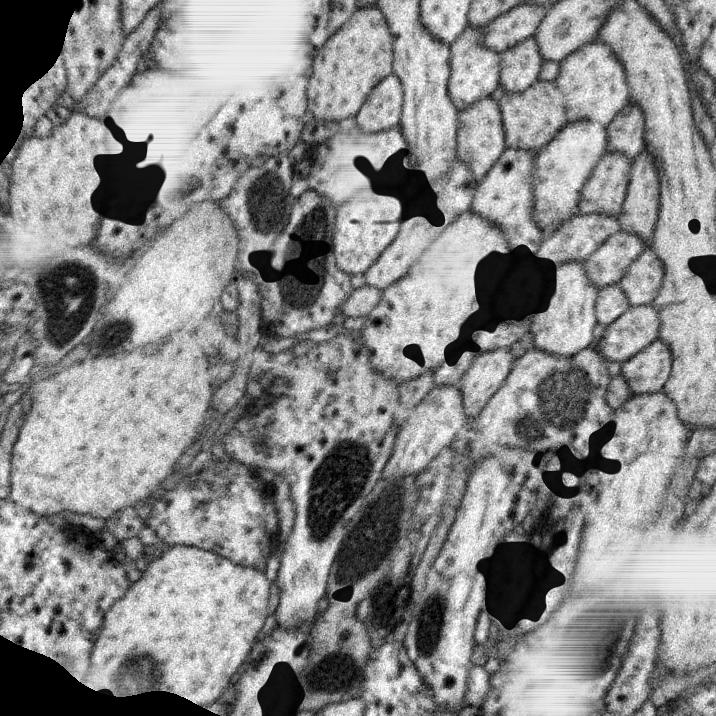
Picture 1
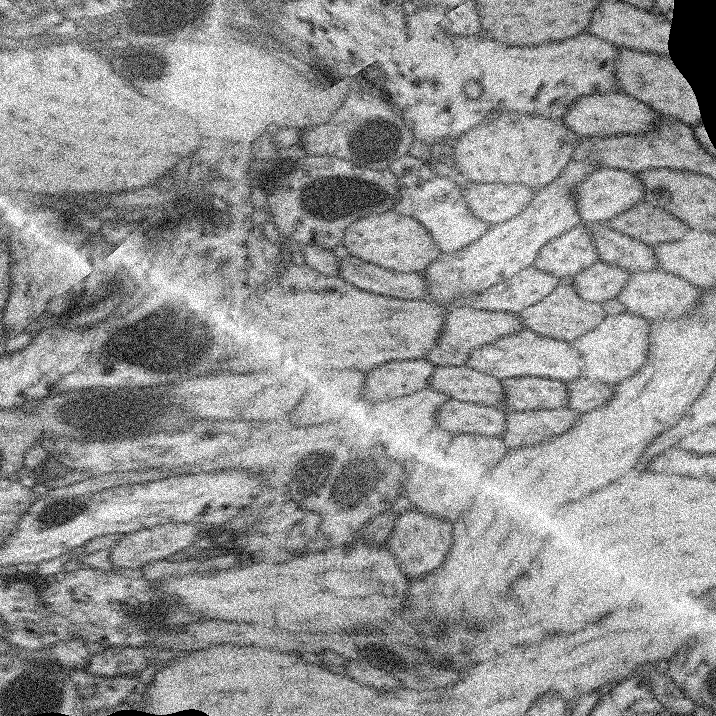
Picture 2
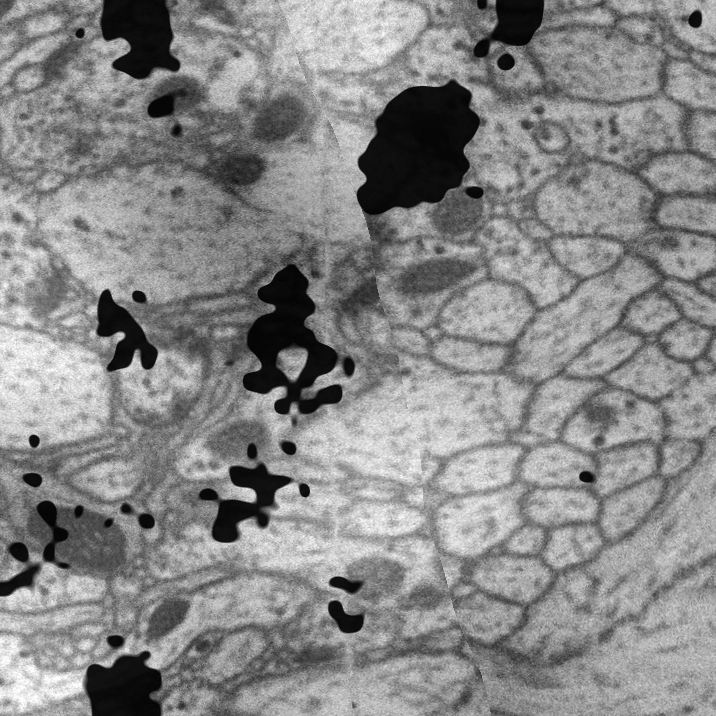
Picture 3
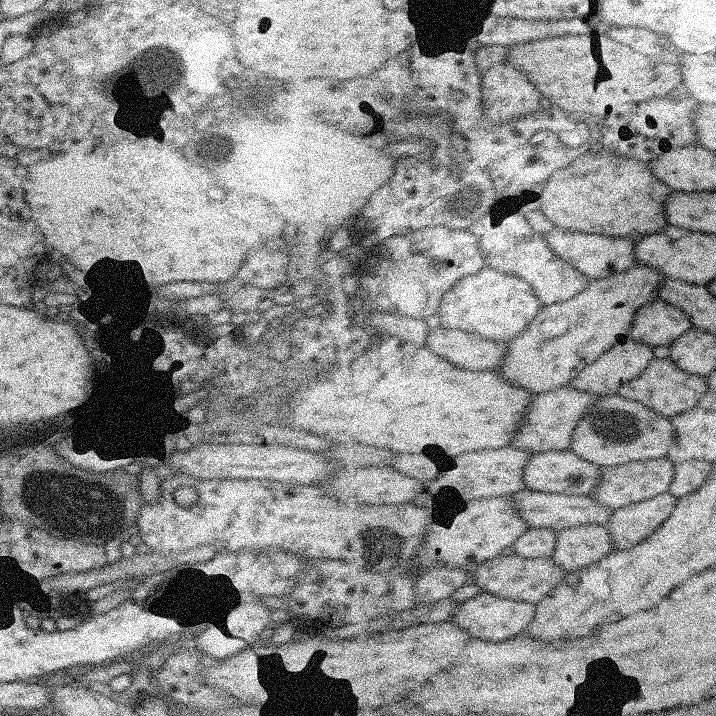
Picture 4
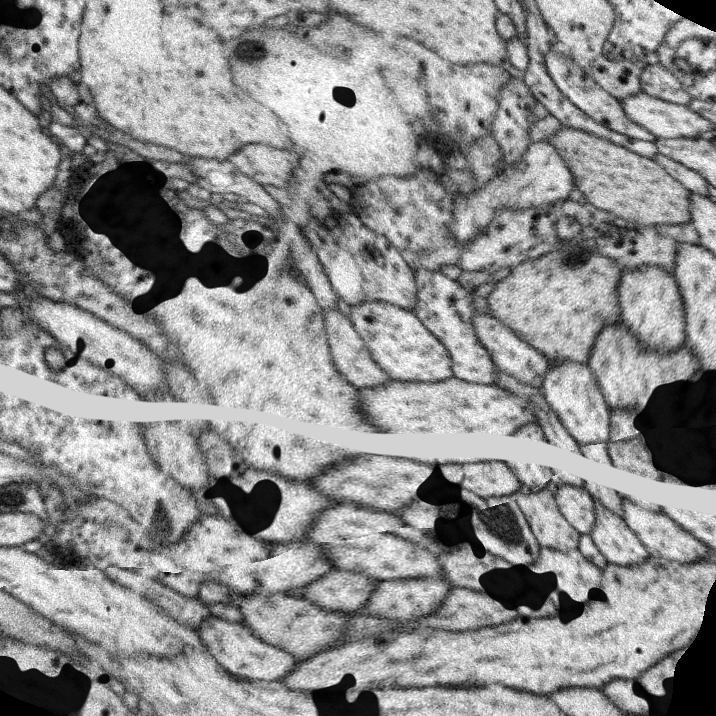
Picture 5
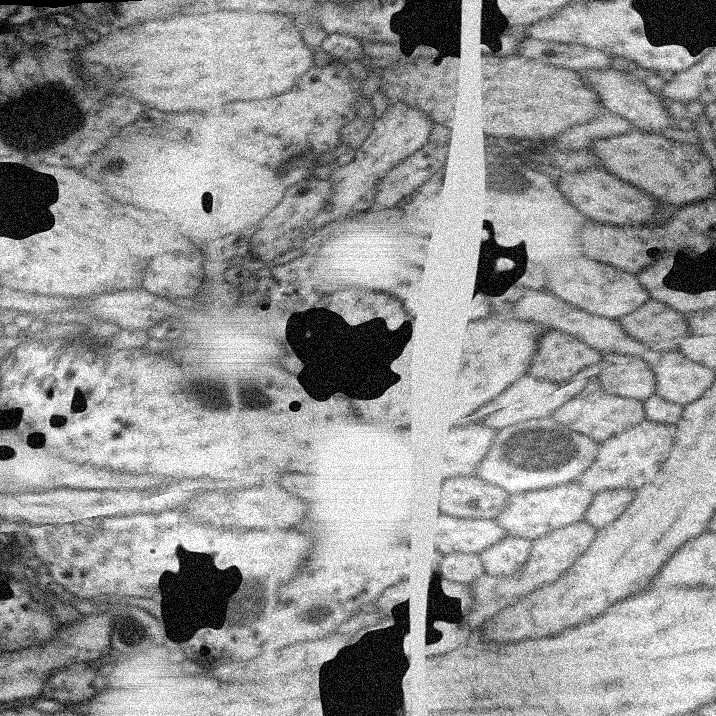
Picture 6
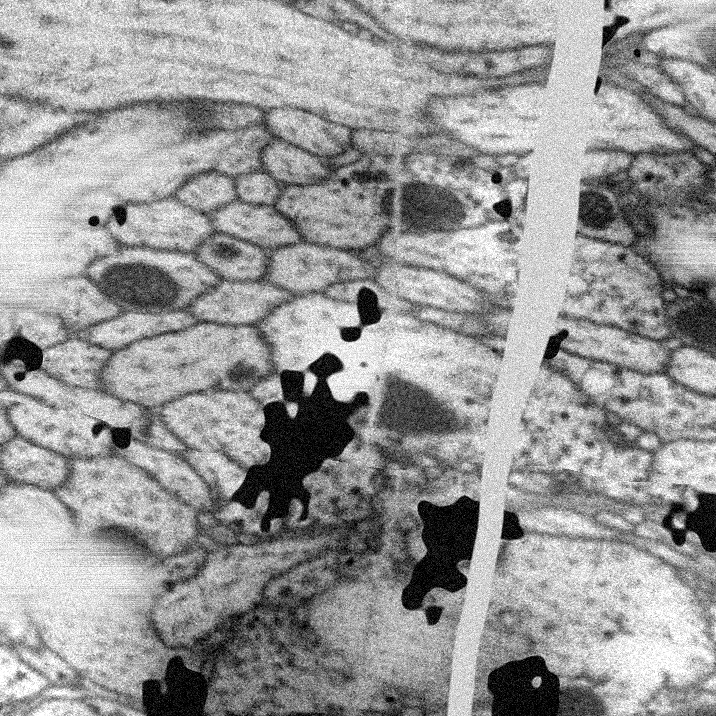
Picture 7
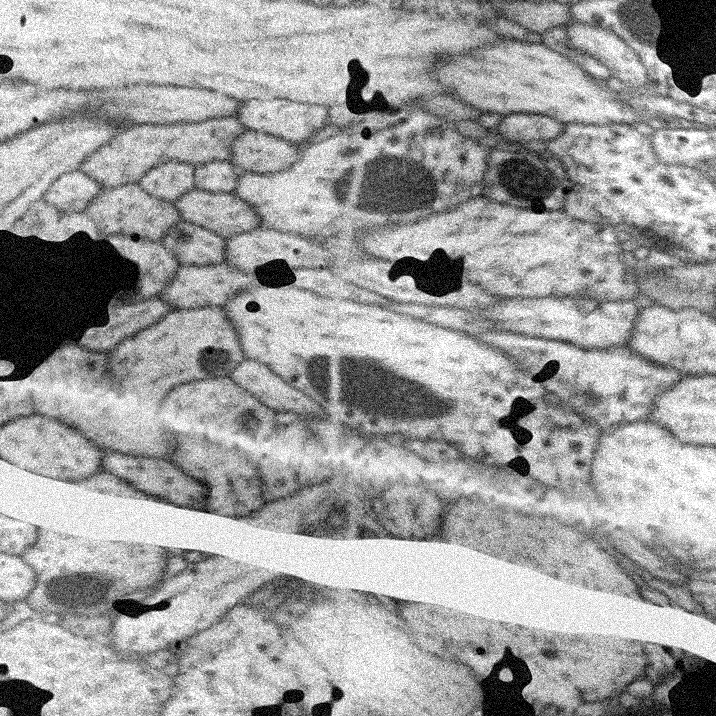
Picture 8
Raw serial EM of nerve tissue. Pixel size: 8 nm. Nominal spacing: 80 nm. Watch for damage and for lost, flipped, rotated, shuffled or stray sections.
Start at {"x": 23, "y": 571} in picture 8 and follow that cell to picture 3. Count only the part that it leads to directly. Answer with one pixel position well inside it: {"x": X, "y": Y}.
{"x": 671, "y": 174}

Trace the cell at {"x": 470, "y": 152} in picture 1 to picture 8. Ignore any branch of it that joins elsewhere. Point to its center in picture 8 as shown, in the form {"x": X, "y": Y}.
{"x": 101, "y": 333}

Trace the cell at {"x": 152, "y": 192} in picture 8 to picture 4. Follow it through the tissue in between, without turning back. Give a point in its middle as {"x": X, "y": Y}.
{"x": 584, "y": 545}

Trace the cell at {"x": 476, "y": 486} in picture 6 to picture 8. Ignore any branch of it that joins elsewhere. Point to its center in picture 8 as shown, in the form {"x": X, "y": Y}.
{"x": 188, "y": 244}

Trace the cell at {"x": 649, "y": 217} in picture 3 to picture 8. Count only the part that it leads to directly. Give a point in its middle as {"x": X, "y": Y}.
{"x": 84, "y": 563}

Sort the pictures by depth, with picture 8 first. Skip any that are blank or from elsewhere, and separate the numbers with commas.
8, 7, 6, 5, 4, 3, 2, 1

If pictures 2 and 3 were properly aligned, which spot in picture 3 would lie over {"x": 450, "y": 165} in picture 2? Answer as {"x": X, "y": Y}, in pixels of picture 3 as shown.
{"x": 541, "y": 221}

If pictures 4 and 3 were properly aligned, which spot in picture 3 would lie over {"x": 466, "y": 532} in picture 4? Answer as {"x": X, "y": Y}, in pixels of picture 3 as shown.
{"x": 450, "y": 532}

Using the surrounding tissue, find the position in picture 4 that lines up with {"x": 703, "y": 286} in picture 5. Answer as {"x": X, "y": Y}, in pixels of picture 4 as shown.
{"x": 715, "y": 132}

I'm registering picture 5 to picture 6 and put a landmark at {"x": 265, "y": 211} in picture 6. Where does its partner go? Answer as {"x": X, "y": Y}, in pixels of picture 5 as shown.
{"x": 382, "y": 169}

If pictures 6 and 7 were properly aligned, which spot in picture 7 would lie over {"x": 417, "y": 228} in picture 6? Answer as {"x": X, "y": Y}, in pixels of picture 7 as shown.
{"x": 171, "y": 501}

